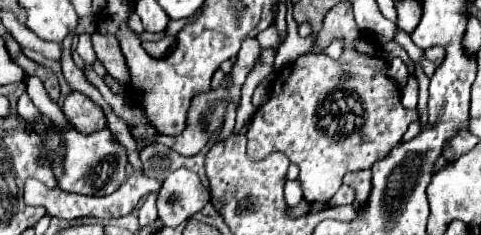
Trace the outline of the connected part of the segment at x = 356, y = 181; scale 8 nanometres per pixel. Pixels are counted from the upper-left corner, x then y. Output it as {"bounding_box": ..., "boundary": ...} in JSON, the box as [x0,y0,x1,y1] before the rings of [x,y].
{"bounding_box":[343,169,372,211],"boundary":[[[370,169],[349,172],[343,177],[343,183],[353,187],[356,191],[356,198],[353,206],[358,211],[366,203],[371,188],[372,173]]]}

